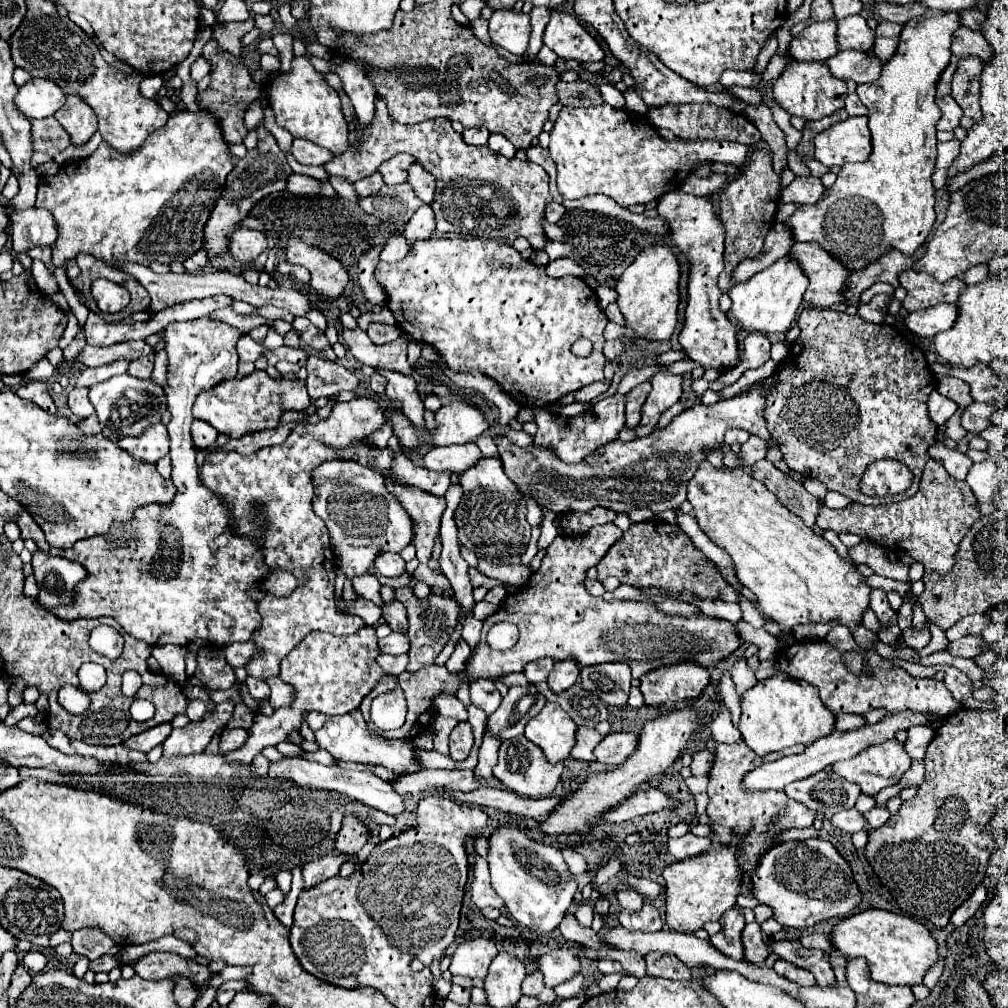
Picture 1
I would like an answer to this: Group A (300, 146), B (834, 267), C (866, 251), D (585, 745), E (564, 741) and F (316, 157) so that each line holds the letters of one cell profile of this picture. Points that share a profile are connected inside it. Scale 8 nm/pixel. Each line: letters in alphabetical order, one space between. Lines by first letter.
A F
B
C
D
E

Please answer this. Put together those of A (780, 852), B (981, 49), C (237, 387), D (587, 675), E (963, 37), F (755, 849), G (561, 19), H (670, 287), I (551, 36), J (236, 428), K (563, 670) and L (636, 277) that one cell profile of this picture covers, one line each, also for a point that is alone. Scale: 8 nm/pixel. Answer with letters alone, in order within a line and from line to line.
A
B E
C J
D
F
G I
H L
K

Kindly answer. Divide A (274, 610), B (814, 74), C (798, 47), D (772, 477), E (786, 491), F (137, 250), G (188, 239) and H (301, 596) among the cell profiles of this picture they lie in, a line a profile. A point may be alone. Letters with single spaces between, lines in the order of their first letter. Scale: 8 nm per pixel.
A H
B
C
D E
F G

